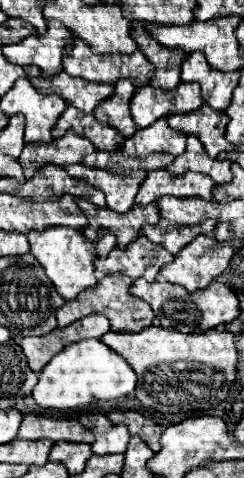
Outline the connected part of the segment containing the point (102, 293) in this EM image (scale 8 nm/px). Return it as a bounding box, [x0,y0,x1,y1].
[56,274,154,332]

